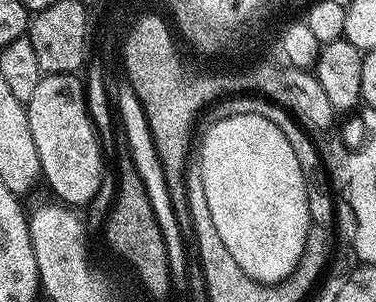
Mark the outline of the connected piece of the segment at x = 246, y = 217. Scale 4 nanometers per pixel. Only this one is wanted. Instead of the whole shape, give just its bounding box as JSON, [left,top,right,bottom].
[198,114,310,284]

